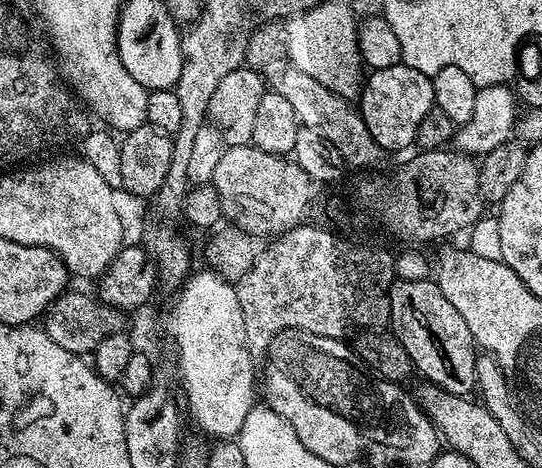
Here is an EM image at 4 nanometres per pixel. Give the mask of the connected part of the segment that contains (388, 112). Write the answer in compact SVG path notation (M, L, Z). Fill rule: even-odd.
M402 63L374 70L370 76L361 89L361 112L373 139L384 151L412 148L421 119L435 104L431 77Z

